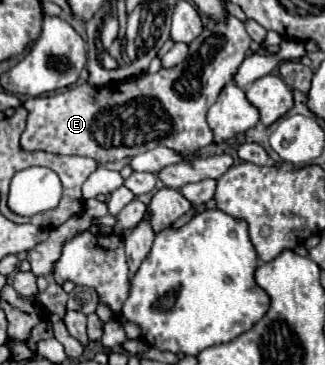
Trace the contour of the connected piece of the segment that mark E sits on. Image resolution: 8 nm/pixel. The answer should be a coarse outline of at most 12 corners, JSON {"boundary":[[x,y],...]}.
{"boundary":[[238,18],[182,64],[28,98],[24,150],[96,162],[212,144]]}

